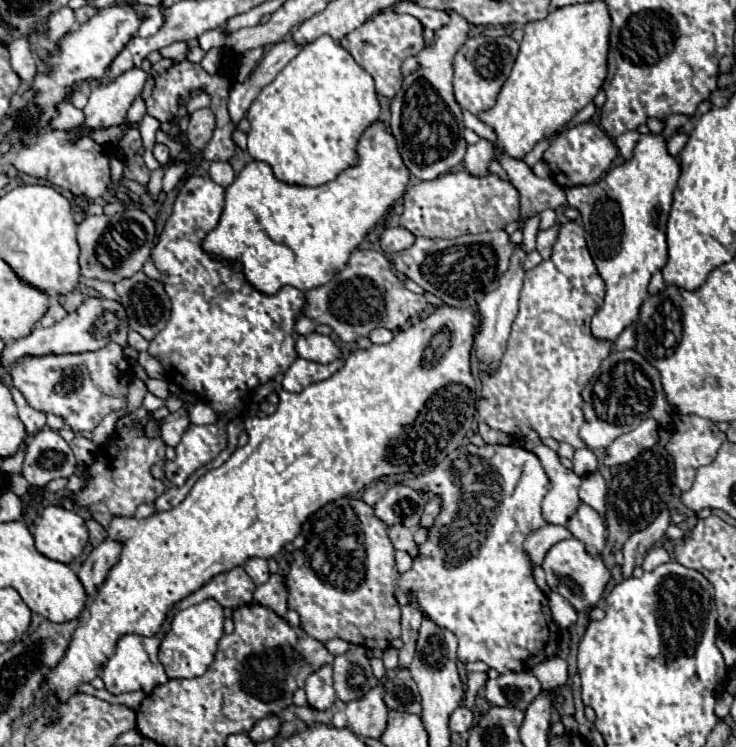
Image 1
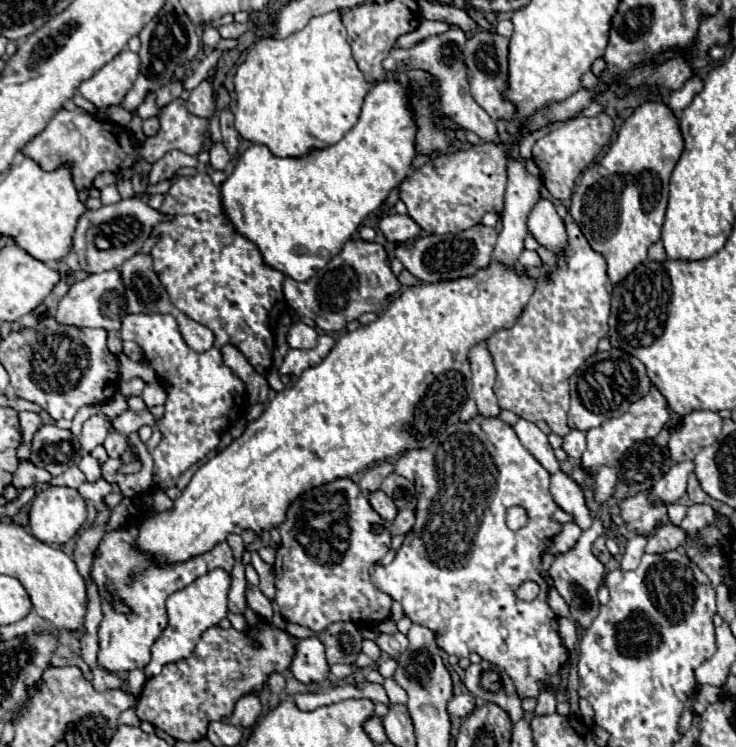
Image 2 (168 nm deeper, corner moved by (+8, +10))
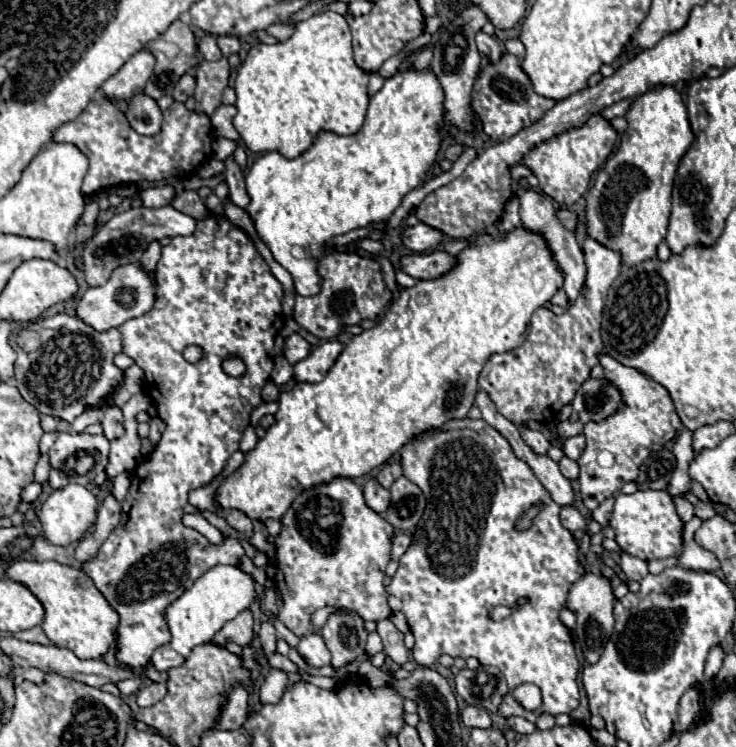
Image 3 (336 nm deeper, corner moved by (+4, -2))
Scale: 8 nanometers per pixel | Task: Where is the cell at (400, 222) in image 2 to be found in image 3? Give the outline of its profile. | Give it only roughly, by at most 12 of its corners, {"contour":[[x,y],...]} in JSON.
{"contour":[[423,222],[405,228],[403,244],[427,252],[443,242],[443,232]]}

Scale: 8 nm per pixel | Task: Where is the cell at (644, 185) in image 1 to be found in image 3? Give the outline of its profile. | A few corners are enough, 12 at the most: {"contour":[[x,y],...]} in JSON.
{"contour":[[673,86],[637,96],[587,194],[587,232],[627,266],[667,234],[695,136]]}

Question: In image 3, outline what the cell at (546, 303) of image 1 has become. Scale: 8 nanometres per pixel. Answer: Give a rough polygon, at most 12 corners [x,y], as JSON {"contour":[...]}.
{"contour":[[583,242],[587,282],[561,316],[539,308],[527,340],[479,374],[515,426],[573,400],[603,352],[621,256]]}

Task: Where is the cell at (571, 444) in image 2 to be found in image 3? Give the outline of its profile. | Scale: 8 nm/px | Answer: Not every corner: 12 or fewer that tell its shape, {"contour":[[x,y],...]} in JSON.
{"contour":[[583,434],[567,438],[565,456],[579,460],[585,450]]}

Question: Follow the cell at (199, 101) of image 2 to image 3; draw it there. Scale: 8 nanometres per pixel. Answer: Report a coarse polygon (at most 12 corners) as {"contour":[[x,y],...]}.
{"contour":[[229,62],[195,68],[195,110],[213,114],[229,82]]}

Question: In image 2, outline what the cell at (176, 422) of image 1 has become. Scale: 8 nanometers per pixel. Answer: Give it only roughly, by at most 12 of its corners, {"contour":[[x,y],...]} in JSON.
{"contour":[[145,408],[117,416],[113,428],[125,436],[157,418]]}

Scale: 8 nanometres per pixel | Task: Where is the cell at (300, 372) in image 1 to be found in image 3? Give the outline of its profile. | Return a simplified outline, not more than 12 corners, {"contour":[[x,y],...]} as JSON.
{"contour":[[327,340],[295,364],[295,380],[319,382],[343,344]]}

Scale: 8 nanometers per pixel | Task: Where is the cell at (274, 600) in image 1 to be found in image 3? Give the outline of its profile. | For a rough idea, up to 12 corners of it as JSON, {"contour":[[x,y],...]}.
{"contour":[[271,622],[261,624],[259,640],[263,654],[271,656],[277,644]]}

